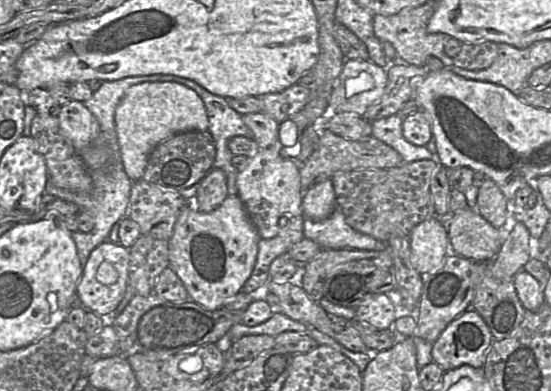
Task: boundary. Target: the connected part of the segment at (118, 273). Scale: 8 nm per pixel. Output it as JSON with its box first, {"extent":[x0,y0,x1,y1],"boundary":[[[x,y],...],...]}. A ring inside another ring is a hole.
{"extent":[76,241,129,318],"boundary":[[[105,241],[92,250],[83,266],[83,273],[76,286],[76,293],[89,311],[102,318],[112,317],[122,300],[129,276],[129,250],[119,243]]]}

